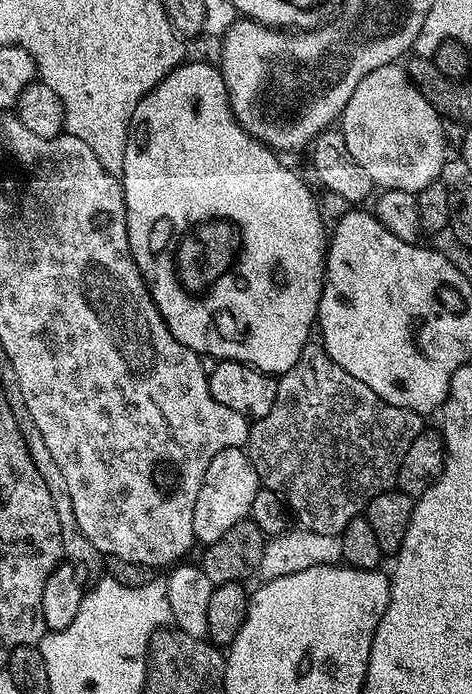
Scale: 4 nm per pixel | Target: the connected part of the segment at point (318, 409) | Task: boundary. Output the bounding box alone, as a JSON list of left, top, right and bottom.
[246,342,425,536]

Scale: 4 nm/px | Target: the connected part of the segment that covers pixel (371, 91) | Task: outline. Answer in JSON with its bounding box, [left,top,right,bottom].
[340,63,448,192]

